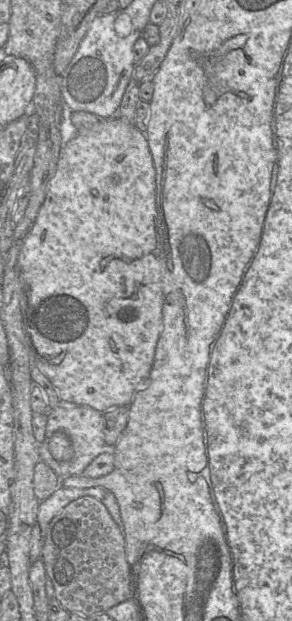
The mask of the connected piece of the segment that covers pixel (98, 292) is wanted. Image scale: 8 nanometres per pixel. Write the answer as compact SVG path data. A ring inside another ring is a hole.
M119 116L102 120L93 133L78 133L63 145L56 173L47 186L45 200L19 254L22 278L20 305L23 332L29 347L30 369L34 361L53 384L61 402L89 406L98 411L130 406L149 379L163 329L164 269L168 254L166 231L157 206L155 169L145 135Z

